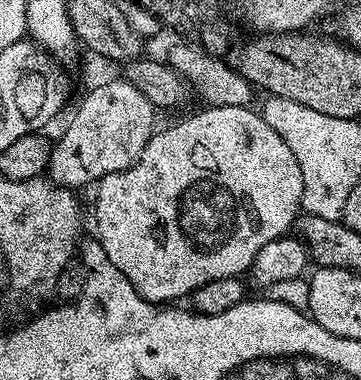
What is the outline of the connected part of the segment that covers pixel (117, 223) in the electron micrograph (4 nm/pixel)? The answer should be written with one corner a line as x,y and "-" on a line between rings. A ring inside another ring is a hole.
222,106
221,108
201,107
201,112
172,124
169,128
153,131
135,163
120,172
111,173
98,181
100,189
96,192
96,232
95,235
102,242
110,262
126,274
126,278
134,287
136,293
145,300
153,302
176,302
179,296
191,297
198,286
206,286
206,282
214,282
218,278
231,276
243,277
251,267
258,250
266,246
266,242
274,242
285,235
295,225
298,213
301,211
303,182
302,172
298,168
298,161
294,153
286,146
286,142
266,124
261,113
251,107

